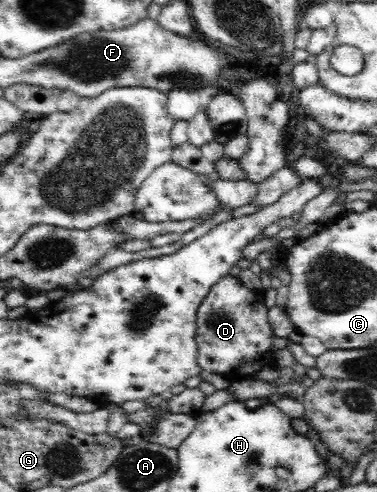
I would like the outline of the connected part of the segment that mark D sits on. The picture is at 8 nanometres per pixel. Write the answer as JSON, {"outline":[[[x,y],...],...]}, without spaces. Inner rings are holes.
{"outline":[[[231,275],[222,278],[210,289],[209,295],[199,306],[197,315],[196,342],[198,343],[198,363],[204,371],[211,371],[216,375],[226,375],[234,379],[249,377],[260,371],[266,365],[276,365],[274,351],[271,346],[273,336],[272,325],[268,322],[268,307],[262,302],[262,292],[249,291],[239,277]]]}

